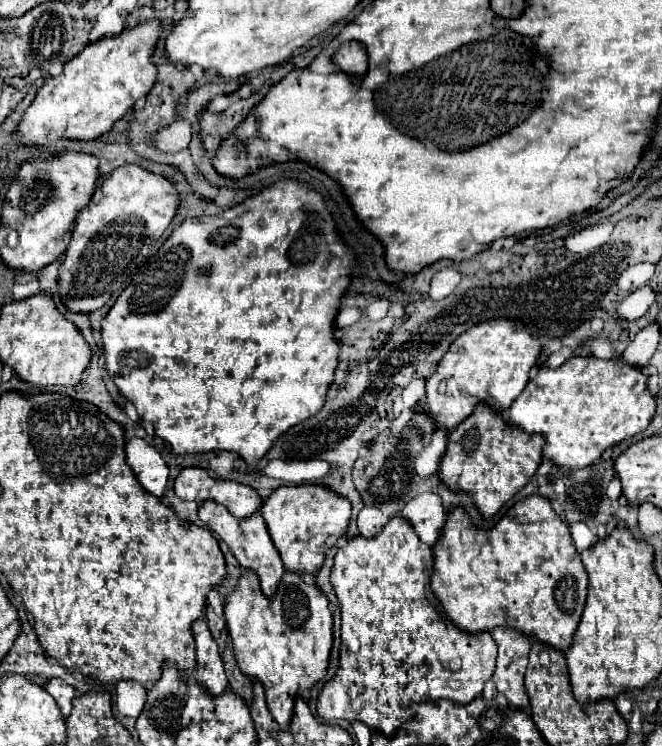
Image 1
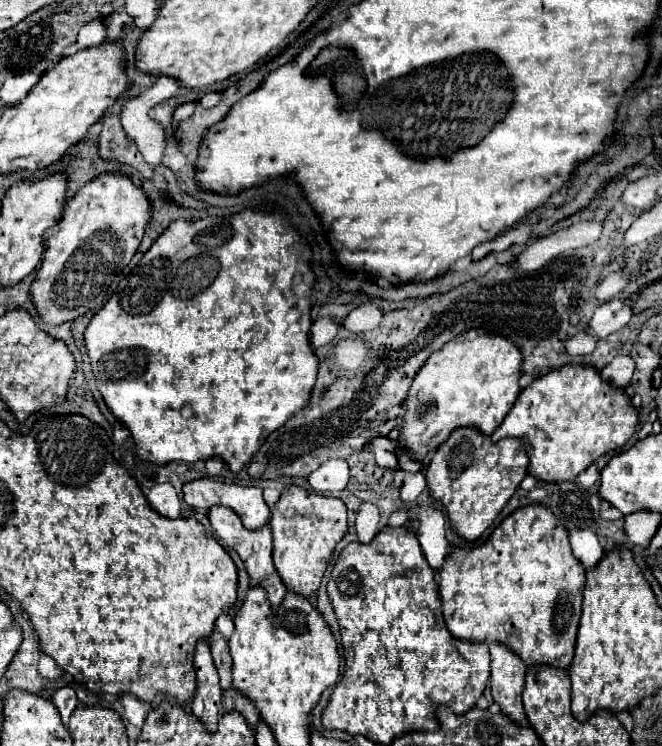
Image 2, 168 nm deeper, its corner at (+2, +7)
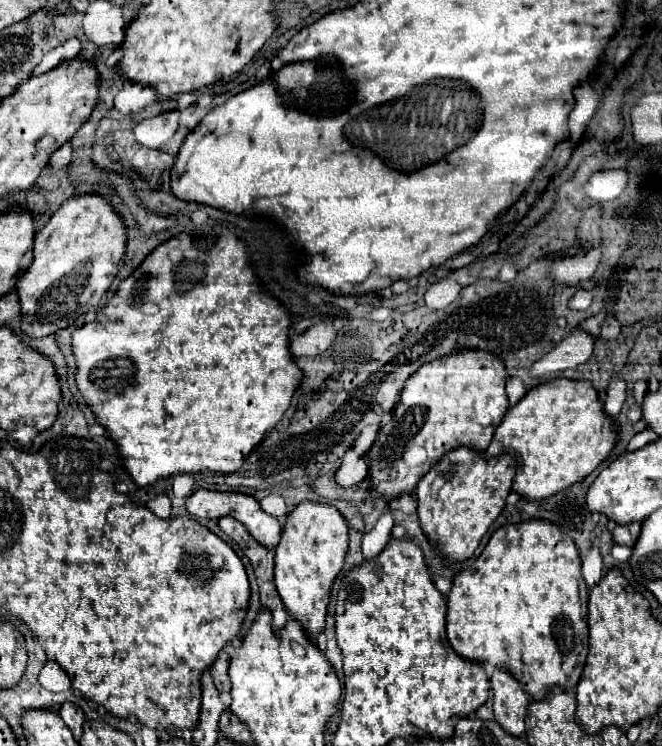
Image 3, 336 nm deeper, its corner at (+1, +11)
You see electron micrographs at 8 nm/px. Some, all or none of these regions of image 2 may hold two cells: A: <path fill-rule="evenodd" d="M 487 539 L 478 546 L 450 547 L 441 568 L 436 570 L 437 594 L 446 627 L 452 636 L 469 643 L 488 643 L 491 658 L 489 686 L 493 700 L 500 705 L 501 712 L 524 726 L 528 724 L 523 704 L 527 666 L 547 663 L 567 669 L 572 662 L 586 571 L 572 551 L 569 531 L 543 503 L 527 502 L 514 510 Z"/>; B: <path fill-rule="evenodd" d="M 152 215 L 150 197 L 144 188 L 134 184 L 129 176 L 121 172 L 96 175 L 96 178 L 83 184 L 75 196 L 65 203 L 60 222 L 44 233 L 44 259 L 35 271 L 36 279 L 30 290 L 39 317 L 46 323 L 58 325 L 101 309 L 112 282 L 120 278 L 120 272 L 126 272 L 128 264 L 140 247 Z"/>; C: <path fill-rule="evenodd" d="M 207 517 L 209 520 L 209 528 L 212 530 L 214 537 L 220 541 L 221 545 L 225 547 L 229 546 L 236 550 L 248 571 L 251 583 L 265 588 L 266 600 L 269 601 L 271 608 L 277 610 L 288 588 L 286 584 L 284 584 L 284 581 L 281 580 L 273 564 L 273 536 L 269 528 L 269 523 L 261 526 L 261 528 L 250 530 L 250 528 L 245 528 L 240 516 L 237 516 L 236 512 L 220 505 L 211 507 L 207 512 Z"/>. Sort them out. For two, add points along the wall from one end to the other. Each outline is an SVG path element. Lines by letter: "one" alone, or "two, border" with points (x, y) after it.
A: two, border (488, 643), (490, 641), (503, 643), (519, 655), (527, 665)
B: one
C: one

